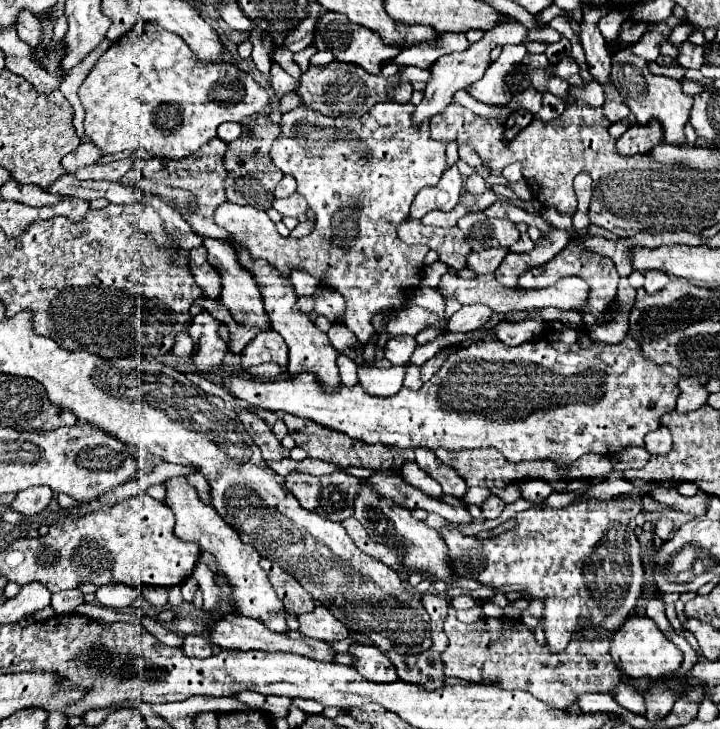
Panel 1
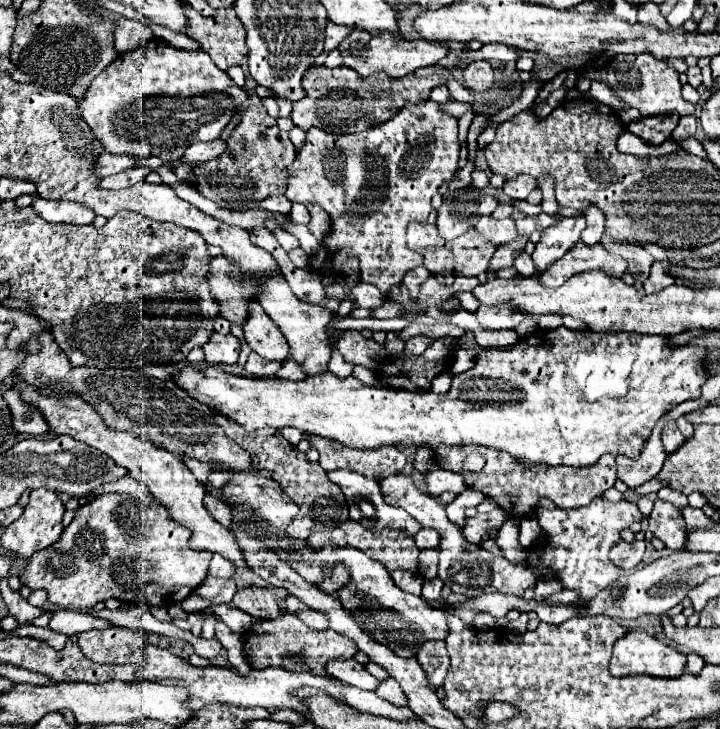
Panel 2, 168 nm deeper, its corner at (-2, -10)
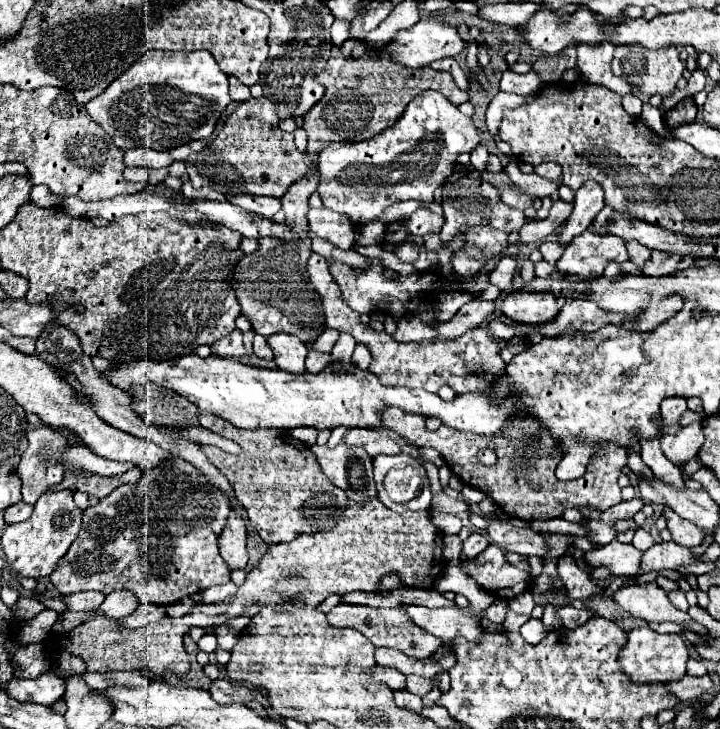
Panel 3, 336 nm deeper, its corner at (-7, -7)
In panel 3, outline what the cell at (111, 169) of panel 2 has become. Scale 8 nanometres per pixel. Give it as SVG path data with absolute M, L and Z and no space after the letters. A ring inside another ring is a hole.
M132 148L124 152L124 166L146 166L146 168L166 168L172 164L170 154L156 152L148 148Z

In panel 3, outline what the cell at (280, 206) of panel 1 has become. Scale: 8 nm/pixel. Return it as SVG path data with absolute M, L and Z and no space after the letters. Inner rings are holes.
M328 208L308 210L310 232L338 246L340 250L352 250L354 246L354 226L348 216L332 212Z

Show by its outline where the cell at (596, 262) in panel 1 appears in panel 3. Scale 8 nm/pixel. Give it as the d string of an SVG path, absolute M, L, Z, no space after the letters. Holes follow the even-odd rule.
M586 230L566 246L562 258L556 262L556 268L564 272L564 276L592 278L600 276L612 260L628 260L624 240L618 236L598 236L592 230Z

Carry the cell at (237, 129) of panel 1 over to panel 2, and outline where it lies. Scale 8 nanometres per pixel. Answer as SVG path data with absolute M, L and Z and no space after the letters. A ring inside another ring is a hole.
M215 139L211 143L193 143L191 147L187 147L187 151L183 153L181 161L183 163L203 163L203 161L209 161L209 159L215 159L225 147L225 141L221 139Z

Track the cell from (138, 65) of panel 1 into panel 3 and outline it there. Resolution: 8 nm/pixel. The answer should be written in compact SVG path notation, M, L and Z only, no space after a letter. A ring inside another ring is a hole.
M148 50L128 72L120 74L100 96L92 98L86 110L110 134L118 148L144 146L168 152L192 140L210 140L230 102L228 76L220 72L220 66L206 50Z

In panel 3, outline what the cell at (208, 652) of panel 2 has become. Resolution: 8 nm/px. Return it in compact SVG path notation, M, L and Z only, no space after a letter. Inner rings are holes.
M218 626L216 628L216 638L218 638L218 648L224 648L224 650L232 650L234 648L234 644L238 642L238 636L240 636L240 632L230 632L230 630L226 630L224 626Z

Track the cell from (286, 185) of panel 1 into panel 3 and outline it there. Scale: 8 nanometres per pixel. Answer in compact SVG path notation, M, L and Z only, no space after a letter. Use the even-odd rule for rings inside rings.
M236 194L236 196L228 196L228 200L248 212L256 212L264 218L272 218L280 208L282 202L278 198L270 198L270 196L252 196L252 194Z

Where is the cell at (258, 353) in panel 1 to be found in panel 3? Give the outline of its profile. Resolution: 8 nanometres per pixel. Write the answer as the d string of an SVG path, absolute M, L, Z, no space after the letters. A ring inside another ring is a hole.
M256 334L256 338L254 338L254 354L256 354L258 358L264 358L264 360L272 360L272 358L274 358L274 356L272 356L272 350L268 348L264 336L258 336L258 334Z

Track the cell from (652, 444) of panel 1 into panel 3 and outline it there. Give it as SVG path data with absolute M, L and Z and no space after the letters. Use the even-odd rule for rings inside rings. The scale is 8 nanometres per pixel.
M668 398L660 406L662 412L662 432L676 434L680 432L680 416L686 412L686 398Z

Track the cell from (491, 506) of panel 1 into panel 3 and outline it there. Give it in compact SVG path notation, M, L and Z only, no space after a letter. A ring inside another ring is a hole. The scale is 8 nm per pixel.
M472 532L472 534L464 540L464 544L462 544L462 558L474 558L474 556L478 556L486 546L488 546L486 534Z

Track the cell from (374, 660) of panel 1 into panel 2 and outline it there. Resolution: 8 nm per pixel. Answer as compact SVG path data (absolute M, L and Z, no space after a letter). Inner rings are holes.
M385 679L379 683L377 691L379 697L383 697L385 701L397 705L397 707L407 707L407 697L403 695L403 689L399 687L399 683L395 679Z

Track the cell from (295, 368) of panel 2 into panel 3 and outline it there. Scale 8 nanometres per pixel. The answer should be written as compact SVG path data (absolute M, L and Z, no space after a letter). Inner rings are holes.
M310 350L308 352L308 356L306 356L306 372L312 372L312 374L316 374L316 372L320 372L322 368L326 368L328 364L330 364L330 354L322 354L322 352L318 352L318 350Z

